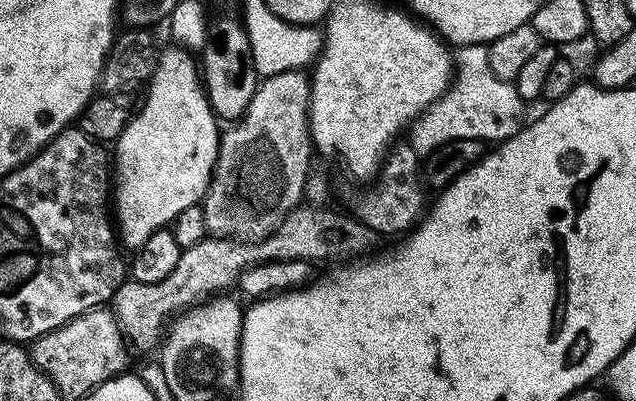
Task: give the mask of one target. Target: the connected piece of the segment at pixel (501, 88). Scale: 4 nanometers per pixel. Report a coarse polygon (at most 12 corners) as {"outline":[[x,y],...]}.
{"outline":[[460,46],[453,81],[409,127],[421,156],[453,140],[498,144],[521,130],[525,100]]}

